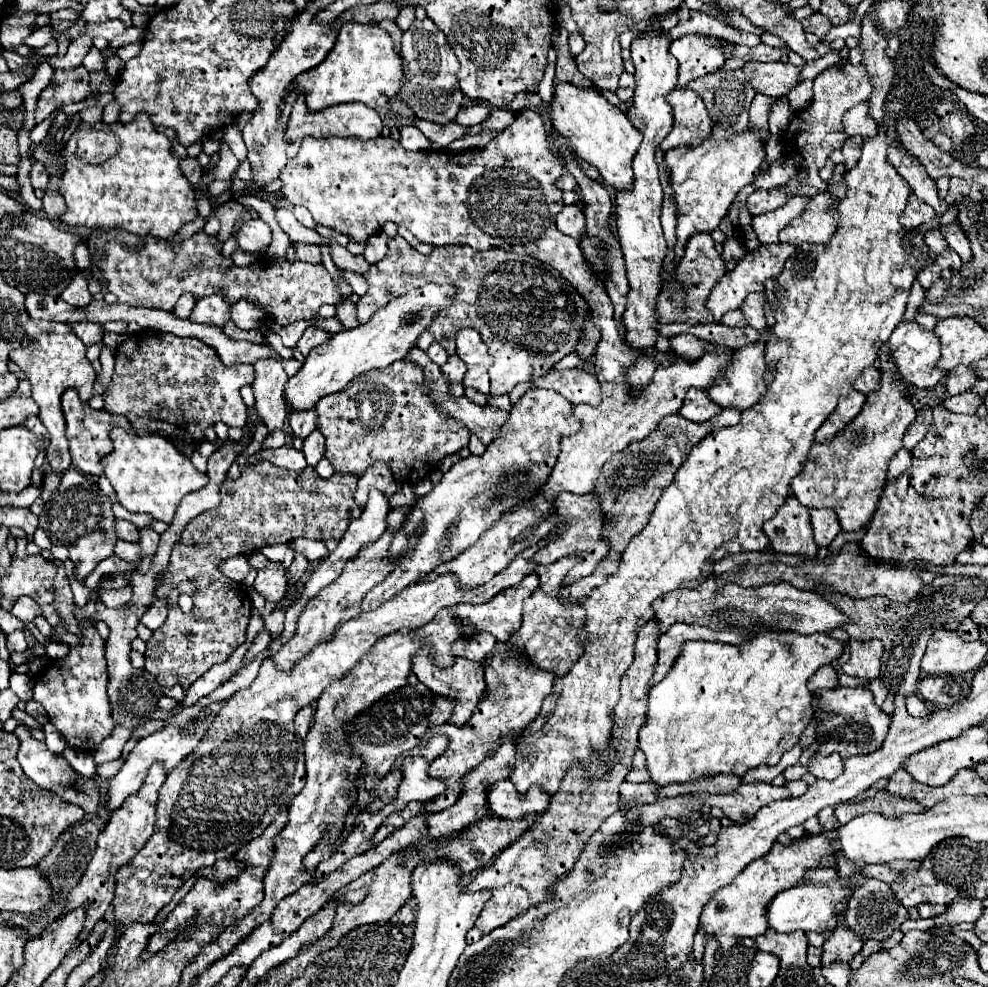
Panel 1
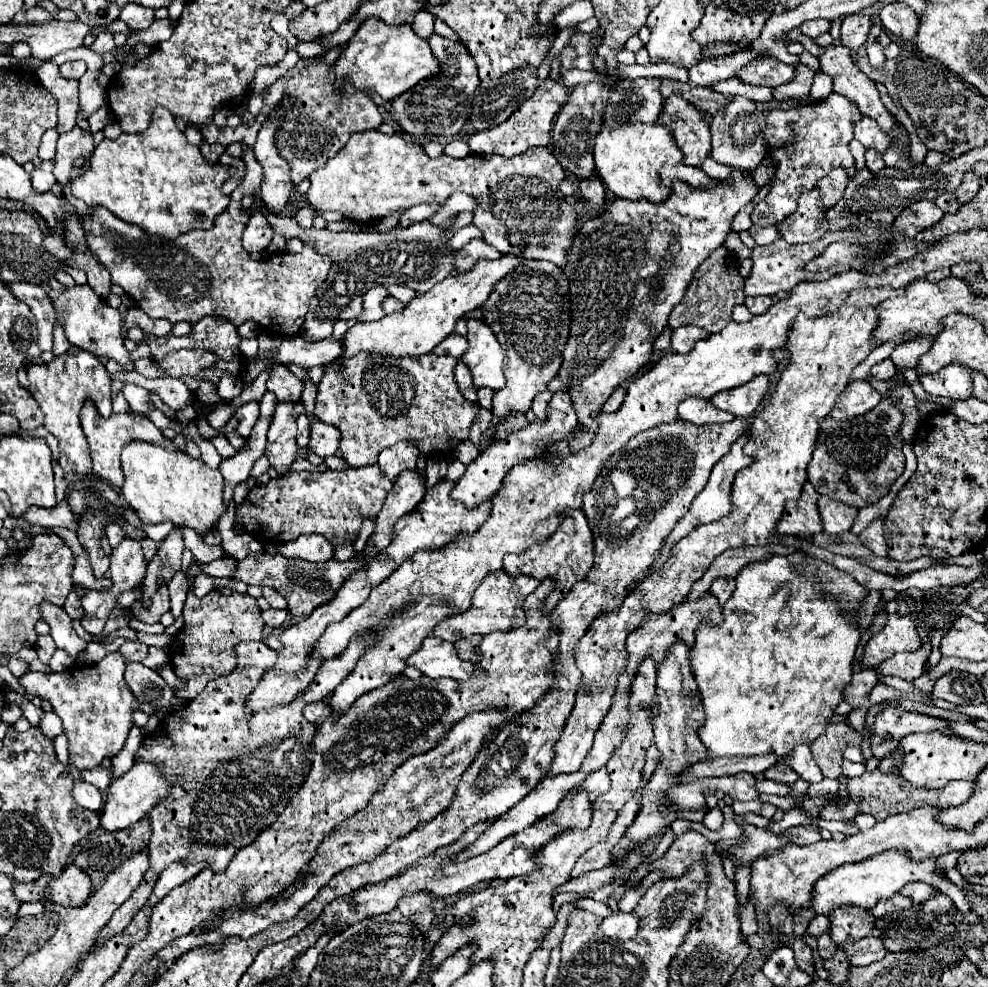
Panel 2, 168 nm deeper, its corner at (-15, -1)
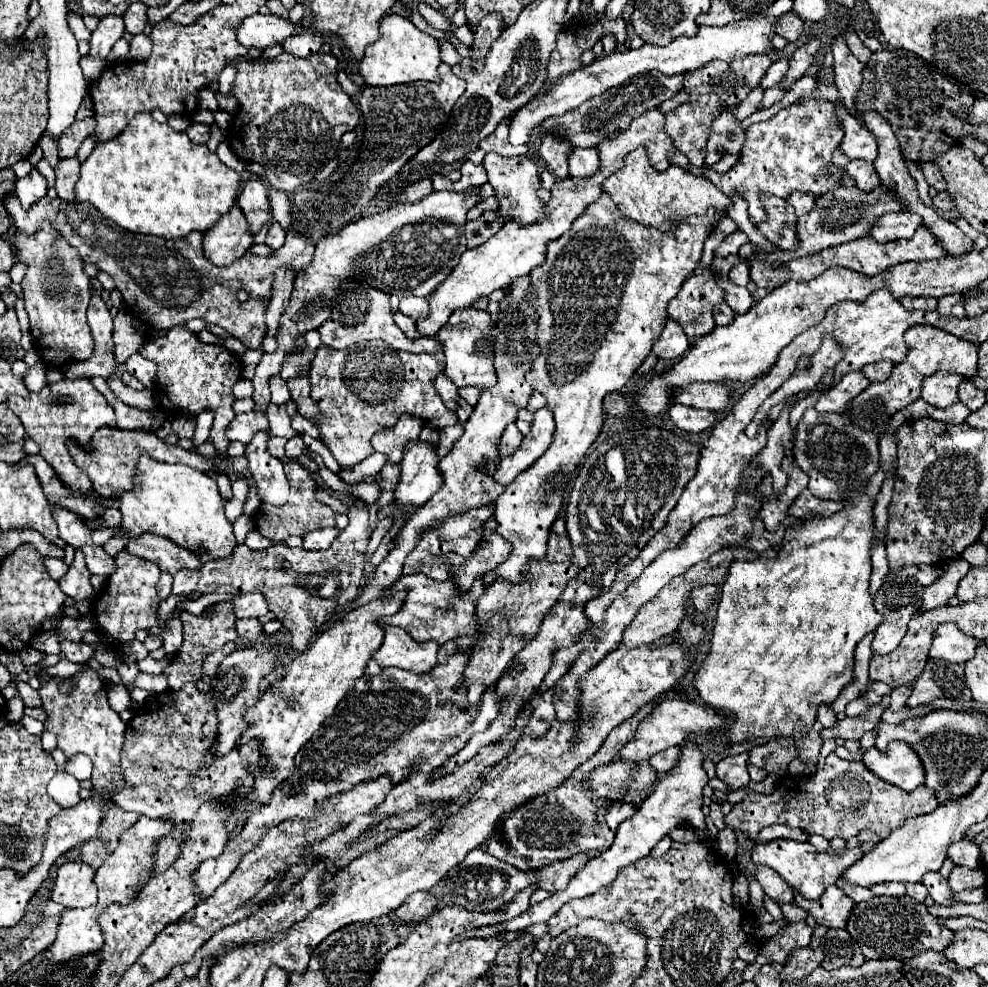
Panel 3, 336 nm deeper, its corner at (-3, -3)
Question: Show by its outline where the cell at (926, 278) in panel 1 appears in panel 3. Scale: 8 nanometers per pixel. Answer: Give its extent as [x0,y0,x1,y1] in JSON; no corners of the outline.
[902,297,938,311]

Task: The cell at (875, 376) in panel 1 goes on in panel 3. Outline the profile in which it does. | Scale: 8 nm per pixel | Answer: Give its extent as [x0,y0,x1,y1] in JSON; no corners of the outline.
[862,363,894,381]

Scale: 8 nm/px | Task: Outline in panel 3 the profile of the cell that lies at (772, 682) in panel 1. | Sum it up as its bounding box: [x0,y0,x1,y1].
[696,483,884,743]

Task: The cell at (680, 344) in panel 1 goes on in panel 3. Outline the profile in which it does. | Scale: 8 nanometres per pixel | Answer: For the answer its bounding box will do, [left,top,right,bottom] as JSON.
[652,319,688,361]

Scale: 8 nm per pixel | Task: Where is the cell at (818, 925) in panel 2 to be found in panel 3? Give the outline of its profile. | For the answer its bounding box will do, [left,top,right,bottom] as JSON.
[778,903,806,923]

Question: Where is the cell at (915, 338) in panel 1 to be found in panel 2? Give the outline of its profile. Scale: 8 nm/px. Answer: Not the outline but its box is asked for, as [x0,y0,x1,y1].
[918,365,972,399]

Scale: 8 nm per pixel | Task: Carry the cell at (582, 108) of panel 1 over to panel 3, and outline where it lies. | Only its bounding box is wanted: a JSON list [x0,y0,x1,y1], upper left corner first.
[604,149,732,233]

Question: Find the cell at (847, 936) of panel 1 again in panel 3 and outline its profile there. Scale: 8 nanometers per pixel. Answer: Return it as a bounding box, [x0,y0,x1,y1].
[794,885,854,927]

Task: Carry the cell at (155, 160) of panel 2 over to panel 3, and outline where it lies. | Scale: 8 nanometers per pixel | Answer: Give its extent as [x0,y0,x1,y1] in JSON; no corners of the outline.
[76,113,242,239]

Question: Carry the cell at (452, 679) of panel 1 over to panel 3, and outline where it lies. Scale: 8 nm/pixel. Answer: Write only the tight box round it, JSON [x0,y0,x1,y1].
[374,627,438,673]

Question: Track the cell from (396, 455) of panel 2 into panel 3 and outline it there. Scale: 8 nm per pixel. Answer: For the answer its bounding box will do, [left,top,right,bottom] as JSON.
[372,413,424,463]

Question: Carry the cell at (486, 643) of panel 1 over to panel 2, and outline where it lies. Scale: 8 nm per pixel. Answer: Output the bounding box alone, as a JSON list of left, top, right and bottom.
[456,635,483,661]

